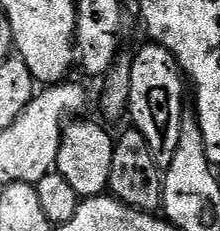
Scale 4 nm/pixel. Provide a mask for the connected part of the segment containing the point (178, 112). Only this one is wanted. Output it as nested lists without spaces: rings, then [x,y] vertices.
[[[146,43],[140,49],[134,50],[135,58],[133,59],[132,67],[132,82],[130,84],[129,99],[127,103],[126,112],[131,117],[130,124],[141,133],[148,141],[149,151],[152,152],[152,157],[160,167],[165,167],[169,163],[173,163],[173,151],[177,151],[177,139],[181,139],[181,123],[183,122],[183,114],[185,112],[185,106],[183,106],[183,81],[185,85],[185,74],[179,67],[179,60],[175,58],[175,55],[166,49],[163,45],[156,45],[154,43]]]

